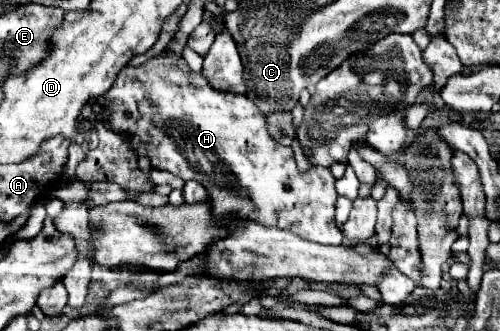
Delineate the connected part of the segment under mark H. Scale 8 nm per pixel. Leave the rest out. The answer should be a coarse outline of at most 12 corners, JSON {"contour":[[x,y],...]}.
{"contour":[[169,46],[103,96],[151,168],[217,216],[341,244],[335,178],[299,174],[245,94]]}

